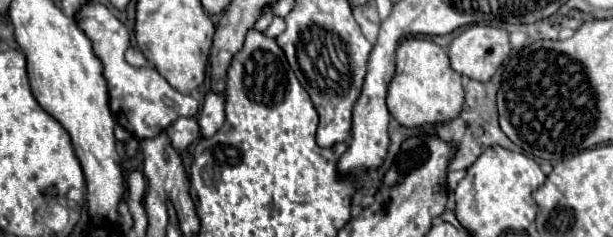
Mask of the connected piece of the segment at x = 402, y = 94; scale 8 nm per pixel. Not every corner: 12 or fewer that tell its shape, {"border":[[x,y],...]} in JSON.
{"border":[[402,40],[390,114],[408,128],[456,118],[460,74],[446,50]]}

